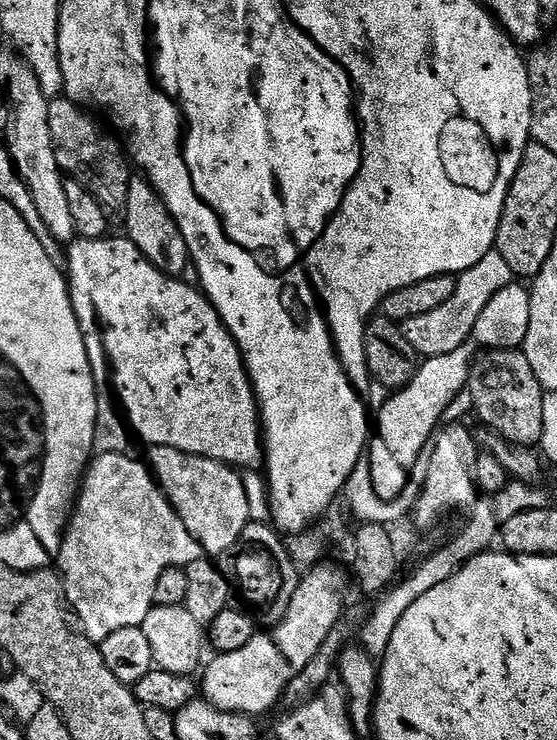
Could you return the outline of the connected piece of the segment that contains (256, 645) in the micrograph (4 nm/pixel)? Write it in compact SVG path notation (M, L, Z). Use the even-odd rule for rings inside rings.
M258 632L241 650L214 657L204 674L203 699L222 712L258 718L285 697L295 674L278 674L278 654L264 654L264 635Z

